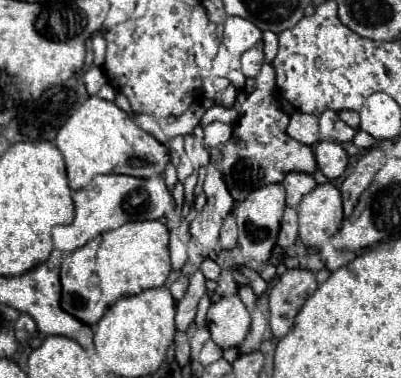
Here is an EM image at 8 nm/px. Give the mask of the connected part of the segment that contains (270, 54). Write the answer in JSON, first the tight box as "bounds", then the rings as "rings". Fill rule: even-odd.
{"bounds":[263,31,277,61],"rings":[[[271,31],[263,33],[263,43],[265,43],[265,61],[273,61],[277,55],[277,35]]]}

